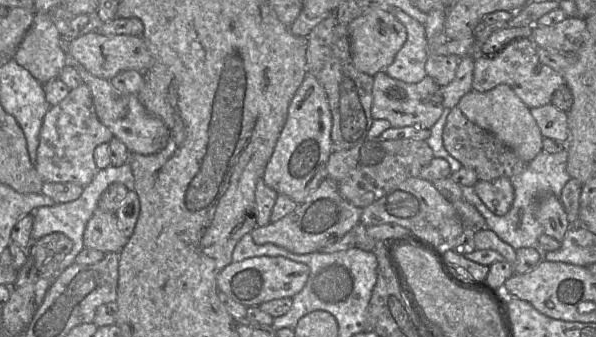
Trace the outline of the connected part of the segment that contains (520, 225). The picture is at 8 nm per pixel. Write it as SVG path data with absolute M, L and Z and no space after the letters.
M564 147L560 152L550 154L541 151L520 174L510 178L514 188L514 201L510 210L503 216L497 216L477 196L474 186L461 186L463 199L472 204L484 217L487 228L492 230L502 241L509 244L515 250L520 248L534 248L540 254L540 260L544 260L546 251L538 246L538 238L544 234L543 227L535 218L536 203L546 195L561 196L562 189L570 180L567 172L568 150Z

